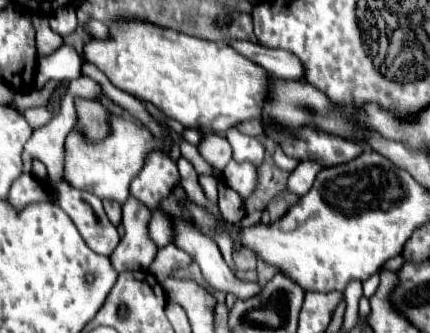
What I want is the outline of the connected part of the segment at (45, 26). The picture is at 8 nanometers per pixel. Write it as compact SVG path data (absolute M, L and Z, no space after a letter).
M32 16L33 26L36 30L36 48L39 56L49 56L51 52L55 52L61 44L63 38L55 32L51 32L49 28L49 19L45 16Z

